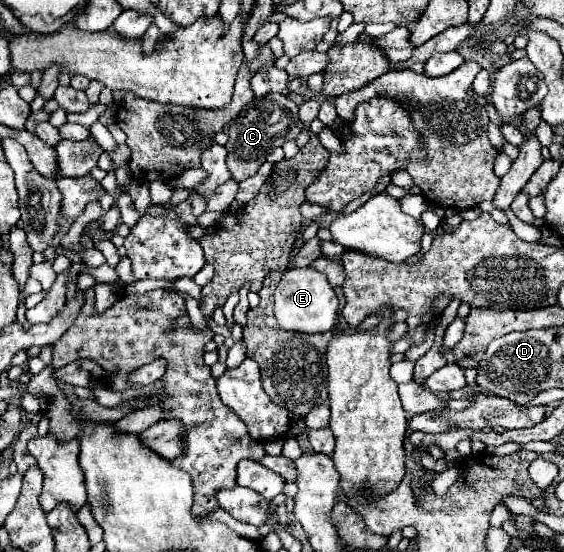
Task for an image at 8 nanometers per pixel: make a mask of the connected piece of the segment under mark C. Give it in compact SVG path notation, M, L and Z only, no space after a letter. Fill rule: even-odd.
M268 93L266 97L256 97L242 109L242 113L228 125L228 169L236 181L244 181L246 177L252 177L260 165L266 161L266 155L274 149L284 145L288 139L296 139L300 133L298 127L298 105L288 99L282 93Z

